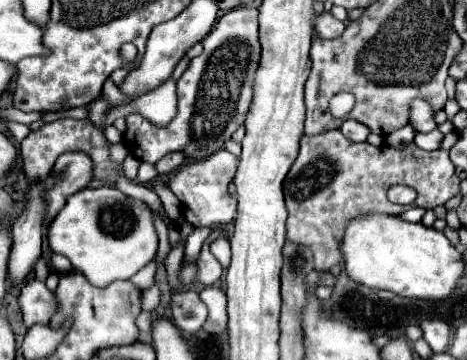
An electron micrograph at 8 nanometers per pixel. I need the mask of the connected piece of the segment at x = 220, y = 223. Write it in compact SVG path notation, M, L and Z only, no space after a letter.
M220 149L206 159L188 161L168 179L170 191L180 199L182 215L192 227L210 227L210 229L228 229L236 217L236 203L230 203L228 185L234 179L238 169L238 159Z

